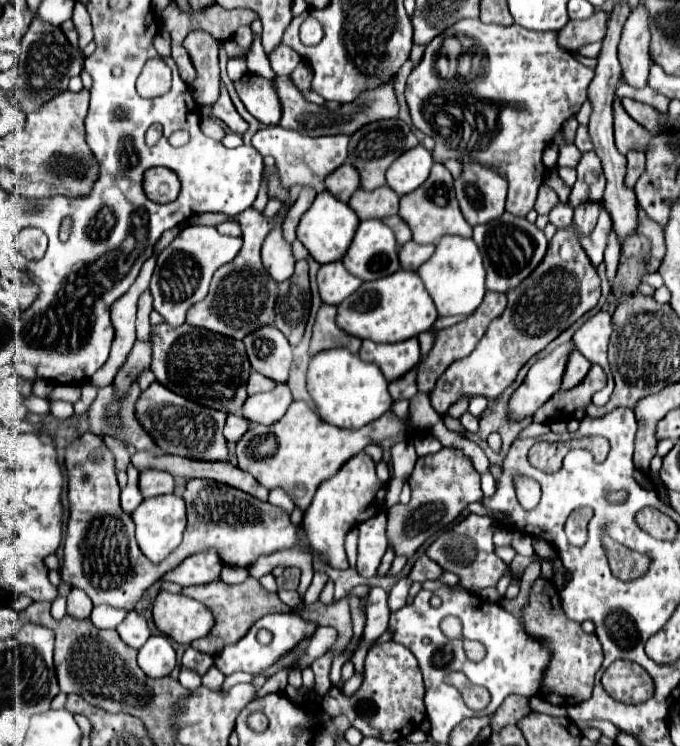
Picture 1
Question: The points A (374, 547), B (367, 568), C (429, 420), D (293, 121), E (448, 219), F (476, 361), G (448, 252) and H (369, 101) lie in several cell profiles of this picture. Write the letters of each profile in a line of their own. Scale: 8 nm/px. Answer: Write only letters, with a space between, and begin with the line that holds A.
A B
C
D H
E
F
G

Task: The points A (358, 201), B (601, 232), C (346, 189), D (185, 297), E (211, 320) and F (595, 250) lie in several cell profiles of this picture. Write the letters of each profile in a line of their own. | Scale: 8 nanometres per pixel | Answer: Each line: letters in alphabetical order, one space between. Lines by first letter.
A
B F
C
D
E

